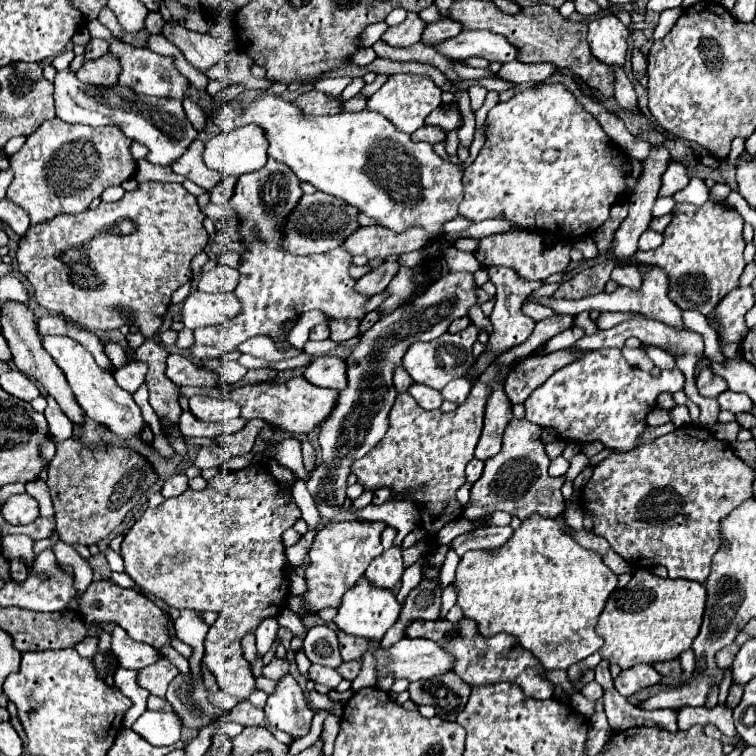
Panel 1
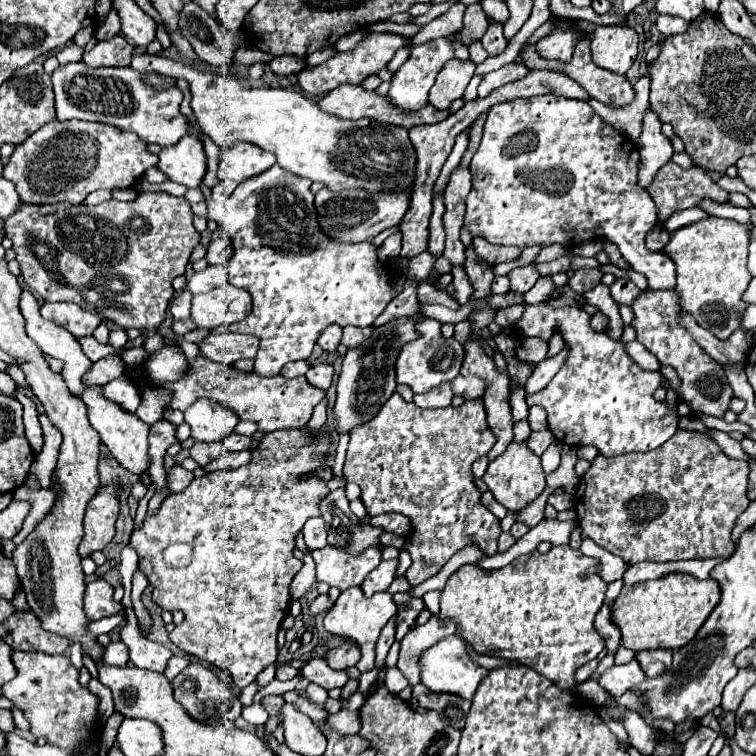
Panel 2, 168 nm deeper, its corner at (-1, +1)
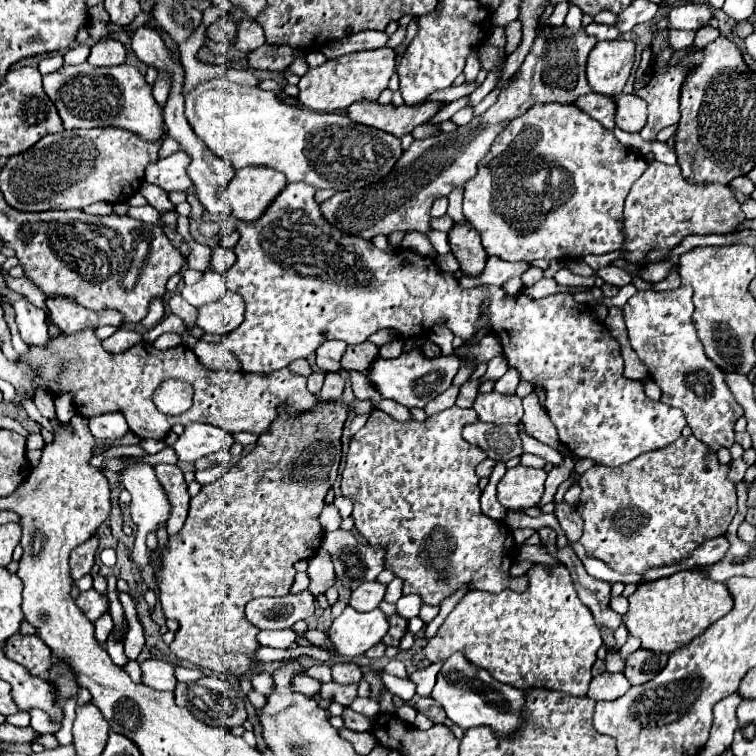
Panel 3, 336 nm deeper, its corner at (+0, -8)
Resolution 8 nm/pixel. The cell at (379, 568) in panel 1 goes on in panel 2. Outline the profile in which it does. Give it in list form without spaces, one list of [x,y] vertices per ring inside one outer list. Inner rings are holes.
[[[381,561],[361,583],[361,591],[371,597],[379,591],[387,591],[387,587],[391,585],[391,581],[395,579],[395,569],[397,569],[397,561]]]

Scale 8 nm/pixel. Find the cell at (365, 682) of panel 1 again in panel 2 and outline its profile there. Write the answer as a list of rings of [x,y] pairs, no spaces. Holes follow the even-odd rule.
[[[361,587],[345,589],[339,599],[335,601],[335,607],[325,615],[325,629],[333,635],[355,639],[361,647],[361,659],[356,667],[361,672],[371,671],[375,667],[375,643],[379,637],[379,631],[387,625],[387,621],[395,615],[395,603],[391,593],[375,593],[373,597],[365,597]]]

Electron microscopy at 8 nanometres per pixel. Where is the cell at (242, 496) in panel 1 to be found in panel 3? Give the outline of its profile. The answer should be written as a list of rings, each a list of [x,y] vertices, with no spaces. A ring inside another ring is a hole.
[[[334,402],[334,404],[318,404],[316,408],[312,408],[310,412],[304,412],[304,414],[298,414],[296,418],[290,418],[286,412],[282,412],[280,408],[280,414],[278,418],[272,422],[270,426],[270,432],[268,434],[262,434],[254,446],[254,450],[250,454],[246,454],[244,458],[240,458],[230,472],[226,472],[220,480],[212,482],[212,484],[206,484],[202,486],[200,494],[196,494],[192,500],[190,500],[190,512],[188,512],[188,518],[182,526],[182,530],[174,536],[168,536],[168,542],[166,546],[160,550],[152,550],[150,552],[150,560],[158,560],[158,570],[154,572],[154,578],[158,582],[158,600],[162,604],[162,610],[166,614],[166,618],[174,618],[178,620],[180,628],[176,632],[176,638],[174,642],[170,644],[170,650],[180,658],[180,660],[188,660],[196,666],[202,666],[202,668],[210,668],[210,670],[216,670],[216,672],[234,672],[238,676],[252,676],[258,672],[258,666],[260,662],[254,658],[254,652],[260,648],[256,636],[258,636],[258,628],[248,622],[246,614],[244,614],[244,606],[254,600],[254,598],[260,598],[260,596],[286,596],[294,584],[294,562],[298,560],[306,560],[310,556],[314,556],[314,552],[320,548],[320,542],[322,542],[322,526],[318,522],[318,516],[324,508],[324,498],[326,498],[326,492],[332,488],[336,476],[338,476],[338,466],[340,466],[340,454],[342,454],[342,444],[340,444],[340,436],[342,436],[342,426],[344,426],[344,420],[348,416],[348,408],[340,402]]]

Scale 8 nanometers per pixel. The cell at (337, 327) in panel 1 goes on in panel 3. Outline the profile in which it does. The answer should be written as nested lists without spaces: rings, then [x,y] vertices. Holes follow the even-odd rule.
[[[372,342],[362,344],[350,344],[342,356],[342,368],[344,370],[366,370],[368,364],[378,356],[378,346]]]

